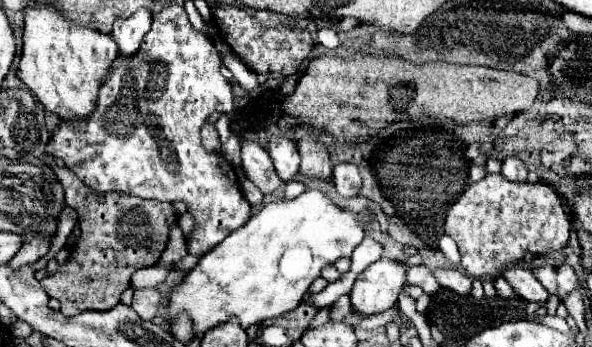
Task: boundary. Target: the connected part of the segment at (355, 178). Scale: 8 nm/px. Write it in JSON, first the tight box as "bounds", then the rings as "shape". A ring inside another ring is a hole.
{"bounds":[333,163,361,197],"shape":[[[339,163],[333,167],[333,181],[337,185],[337,191],[343,197],[353,197],[359,193],[361,187],[361,175],[357,165],[353,163]]]}

